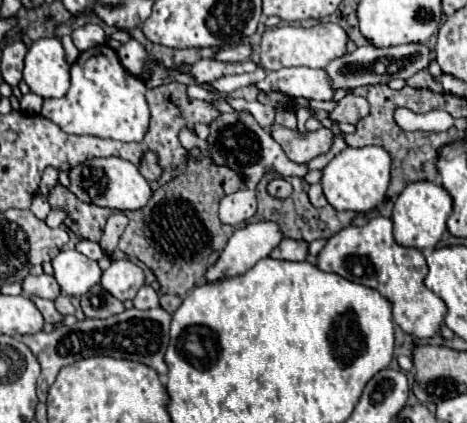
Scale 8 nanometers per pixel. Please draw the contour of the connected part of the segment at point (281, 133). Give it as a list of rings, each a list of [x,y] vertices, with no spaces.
[[[272,125],[270,131],[272,137],[282,145],[284,153],[296,163],[308,163],[310,159],[328,153],[328,149],[334,143],[334,133],[326,127],[320,127],[312,133],[298,133],[280,125]]]

